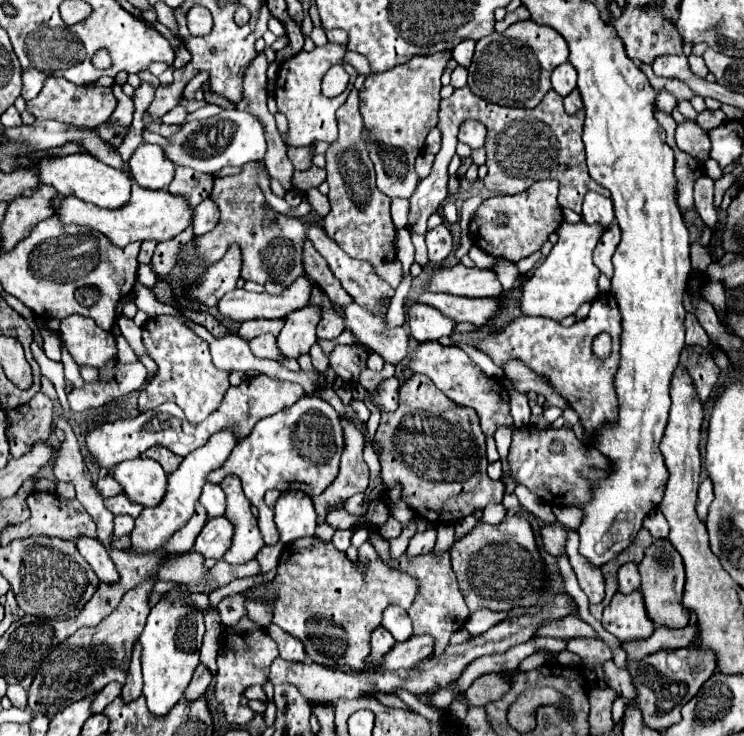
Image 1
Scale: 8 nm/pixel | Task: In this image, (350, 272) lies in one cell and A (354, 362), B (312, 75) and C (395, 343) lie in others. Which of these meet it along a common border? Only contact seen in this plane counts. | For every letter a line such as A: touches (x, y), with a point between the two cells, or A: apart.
A: apart
B: apart
C: touches (367, 309)

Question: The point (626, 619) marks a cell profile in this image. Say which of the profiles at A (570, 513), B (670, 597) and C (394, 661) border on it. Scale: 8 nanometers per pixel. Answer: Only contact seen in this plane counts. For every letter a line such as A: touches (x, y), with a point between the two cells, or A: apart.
A: apart
B: touches (645, 609)
C: apart

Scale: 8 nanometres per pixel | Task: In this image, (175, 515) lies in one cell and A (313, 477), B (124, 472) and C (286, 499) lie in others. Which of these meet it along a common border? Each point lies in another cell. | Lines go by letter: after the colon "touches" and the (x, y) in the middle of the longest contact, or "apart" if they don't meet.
A: touches (223, 463)
B: touches (163, 495)
C: apart

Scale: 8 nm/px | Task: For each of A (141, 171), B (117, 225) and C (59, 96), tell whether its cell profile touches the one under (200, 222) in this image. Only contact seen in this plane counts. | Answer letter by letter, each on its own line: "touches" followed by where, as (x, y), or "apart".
A: apart
B: touches (193, 216)
C: apart

